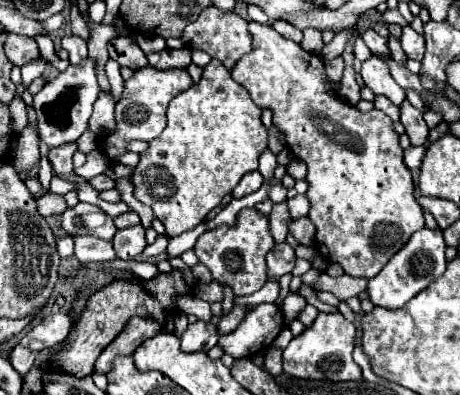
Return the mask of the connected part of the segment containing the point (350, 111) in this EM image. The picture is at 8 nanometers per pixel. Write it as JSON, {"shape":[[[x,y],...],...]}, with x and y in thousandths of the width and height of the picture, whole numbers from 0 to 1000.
{"shape":[[[541,51],[541,86],[550,96],[550,127],[533,137],[502,172],[502,192],[546,243],[567,278],[593,284],[593,314],[615,334],[620,370],[633,390],[667,415],[667,506],[672,557],[685,567],[685,618],[702,653],[746,673],[759,699],[815,699],[841,658],[885,618],[898,587],[924,572],[920,532],[898,501],[893,430],[876,410],[876,375],[867,370],[867,339],[854,329],[854,304],[828,278],[785,284],[776,268],[746,258],[720,223],[698,142],[667,132],[654,111],[615,96],[593,66]]]}

